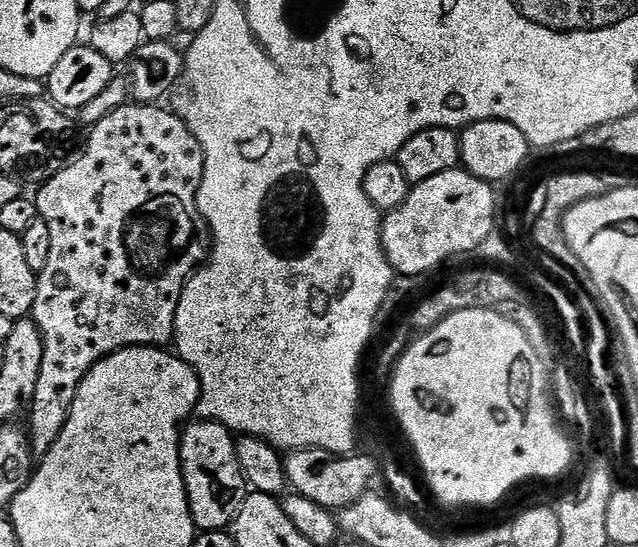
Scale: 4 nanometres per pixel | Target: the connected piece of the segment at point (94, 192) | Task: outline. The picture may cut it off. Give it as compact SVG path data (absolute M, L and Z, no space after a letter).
M129 104L110 112L110 116L106 116L106 120L98 120L98 124L91 127L89 134L92 135L89 136L84 151L80 155L77 153L53 178L48 179L37 189L40 190L37 194L34 194L40 218L46 220L46 228L50 231L50 256L46 260L46 268L42 268L42 272L37 277L36 295L30 315L32 321L38 324L38 328L42 332L42 372L38 372L38 388L26 414L26 419L28 418L26 433L32 443L33 455L37 459L44 458L46 452L50 452L54 440L58 440L58 436L70 416L74 396L78 396L78 388L82 384L82 380L86 380L86 376L90 372L90 368L94 368L94 364L98 364L114 352L125 350L131 346L164 348L175 339L178 300L182 296L184 285L209 257L210 231L204 222L196 199L200 181L204 175L202 144L198 144L194 132L190 132L190 128L179 113L172 111L171 114L170 111L163 110L164 108L160 104Z

